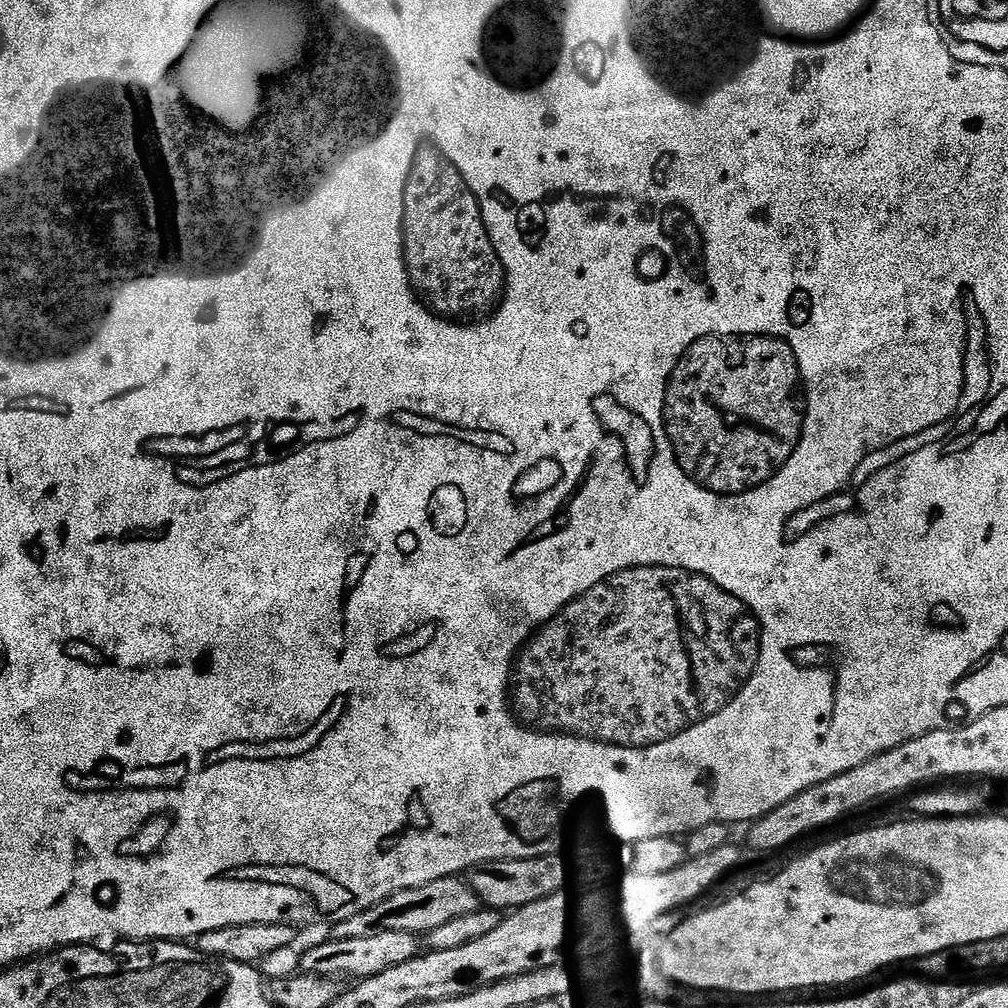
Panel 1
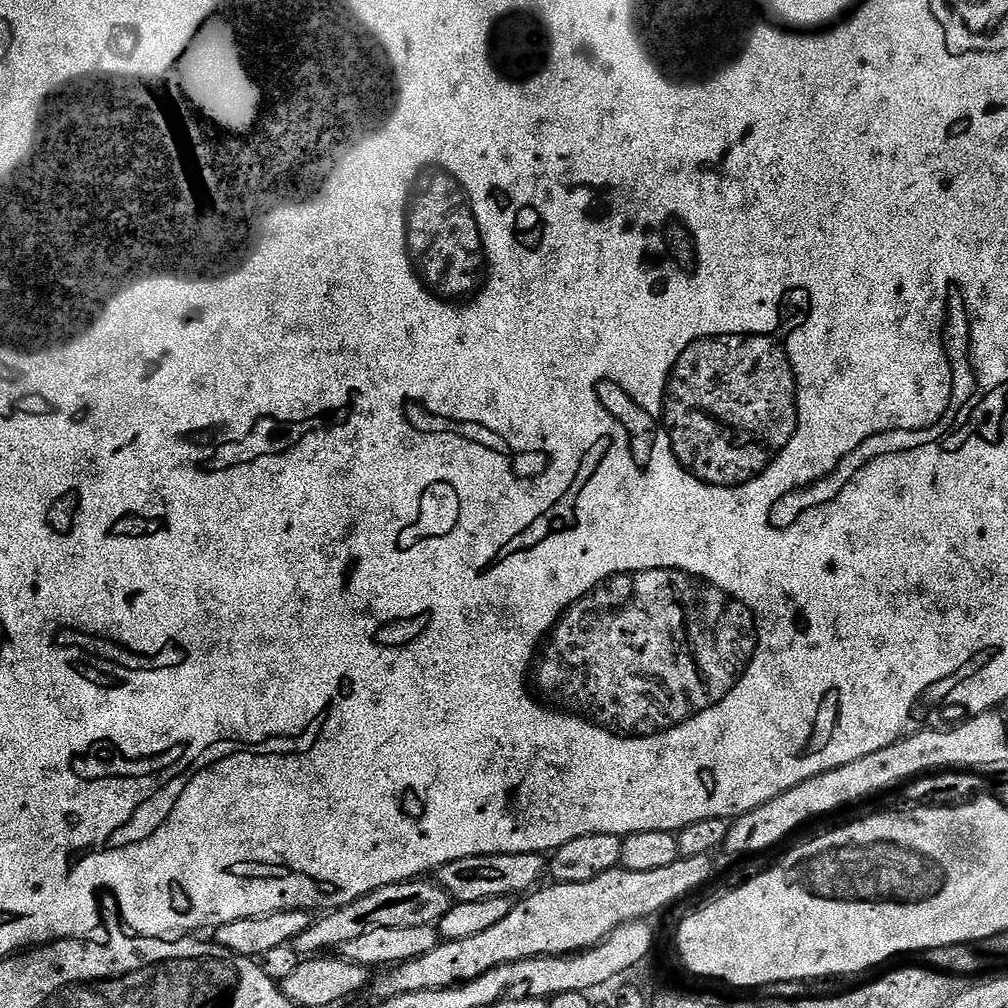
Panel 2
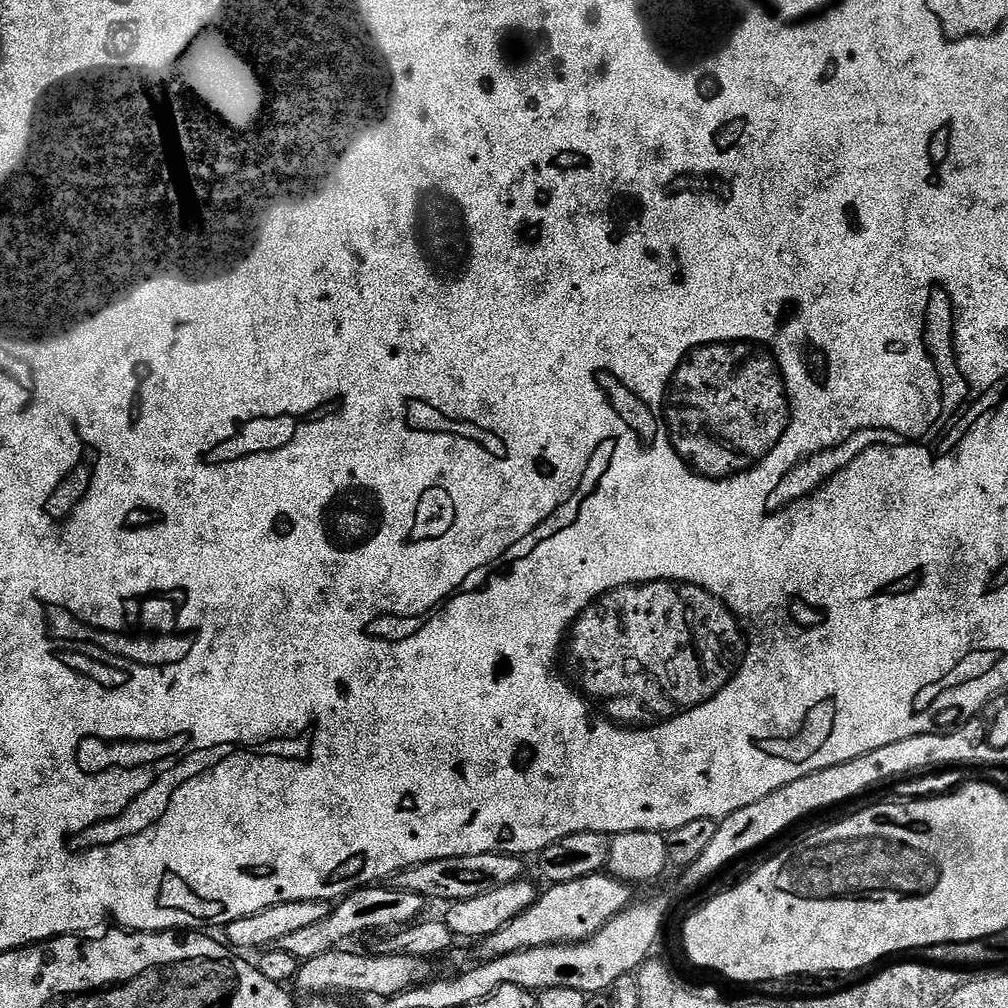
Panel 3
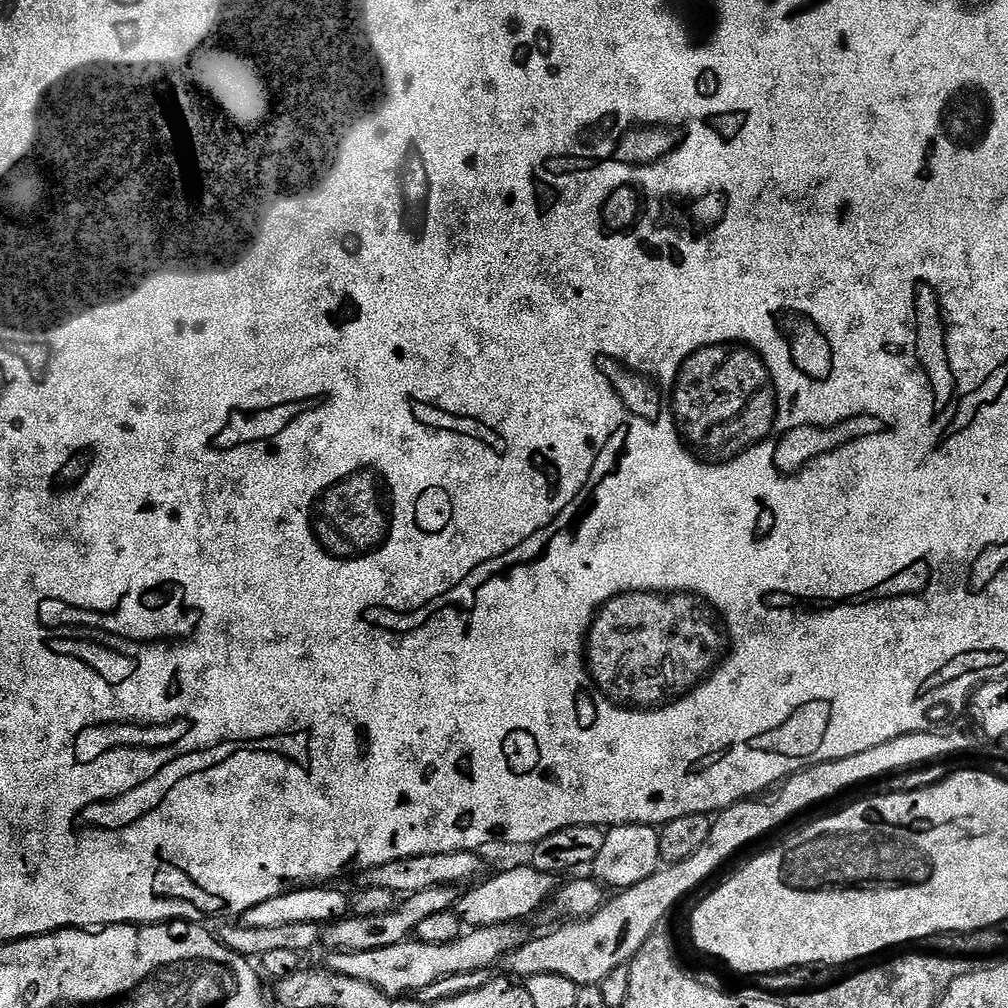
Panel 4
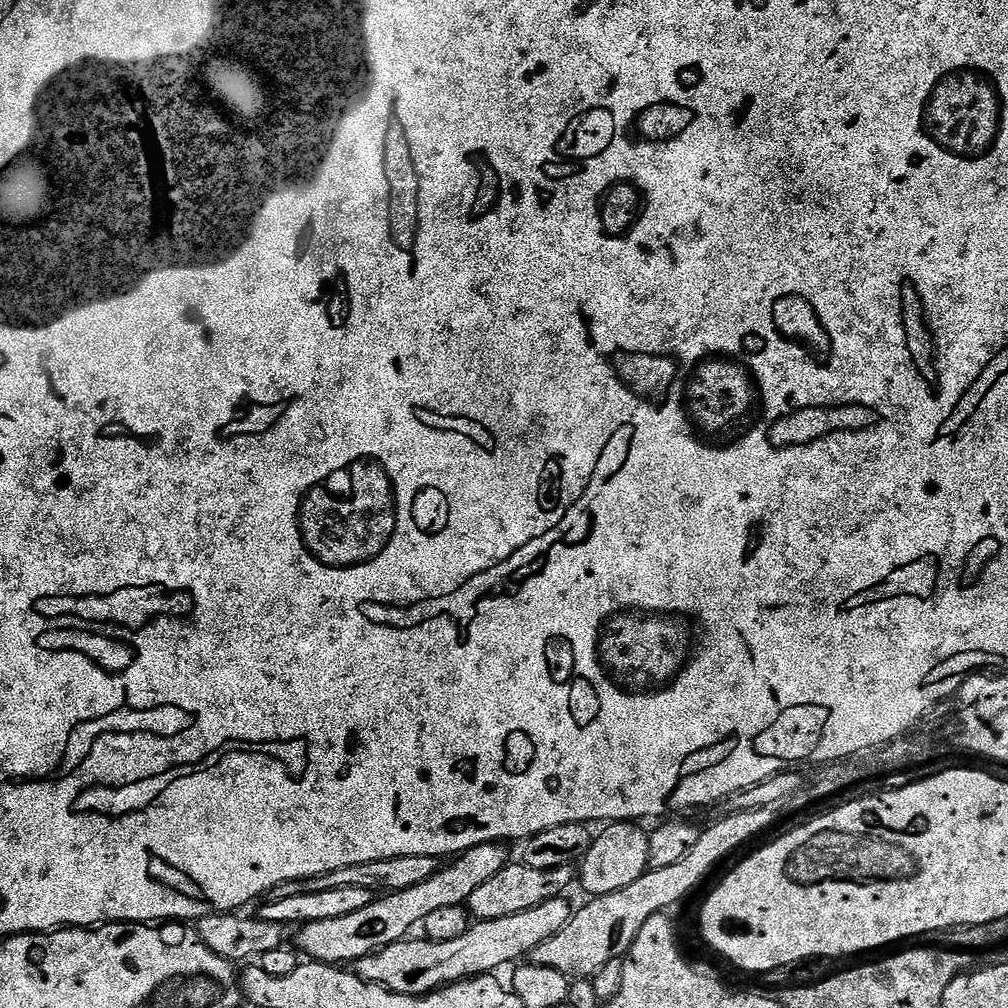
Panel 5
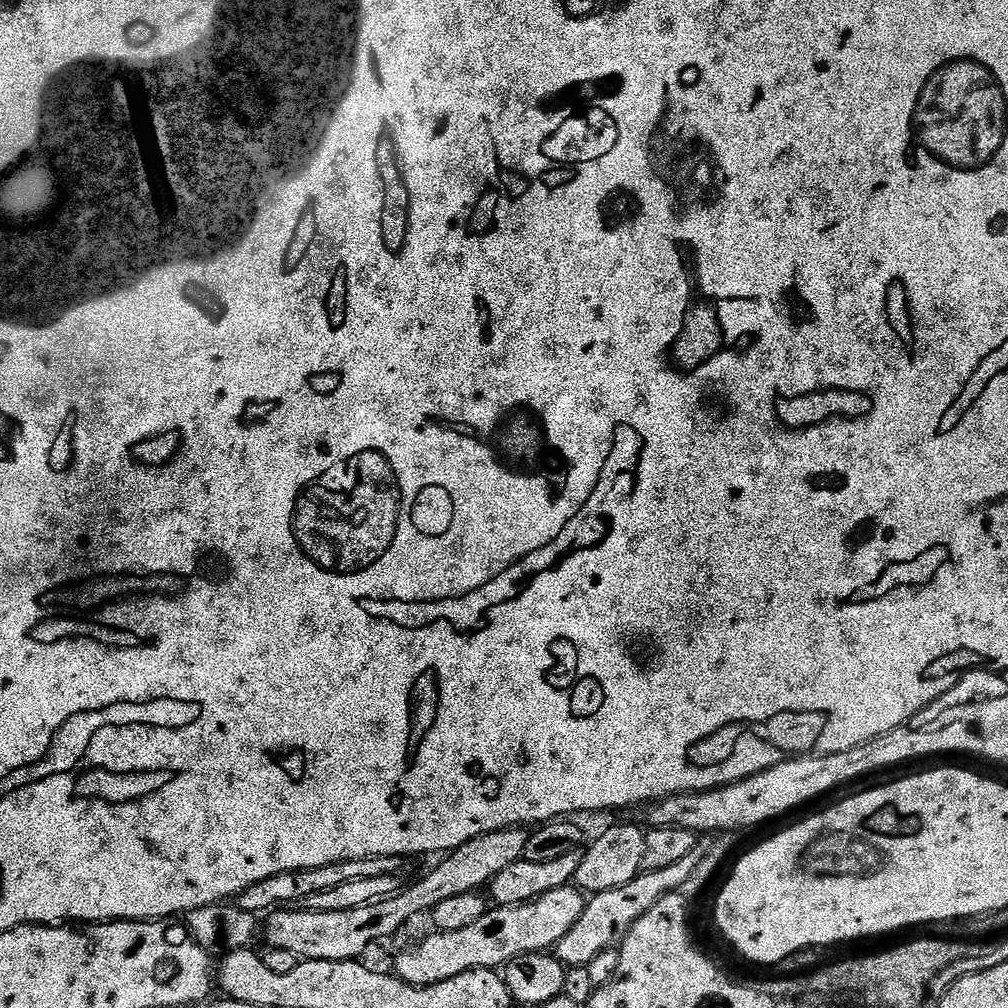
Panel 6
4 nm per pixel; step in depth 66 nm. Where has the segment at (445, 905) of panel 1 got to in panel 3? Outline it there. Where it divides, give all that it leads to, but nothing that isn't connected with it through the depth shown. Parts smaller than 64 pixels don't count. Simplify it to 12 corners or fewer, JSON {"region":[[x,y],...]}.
{"region":[[394,886],[348,893],[277,947],[301,962],[370,930],[418,920],[428,901]]}

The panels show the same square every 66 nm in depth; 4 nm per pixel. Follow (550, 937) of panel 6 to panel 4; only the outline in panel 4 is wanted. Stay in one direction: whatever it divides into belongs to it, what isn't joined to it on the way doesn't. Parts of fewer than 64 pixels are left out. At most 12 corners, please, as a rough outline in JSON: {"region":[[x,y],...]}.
{"region":[[516,924],[449,944],[336,950],[329,972],[404,998],[450,974],[499,965],[524,943]]}

